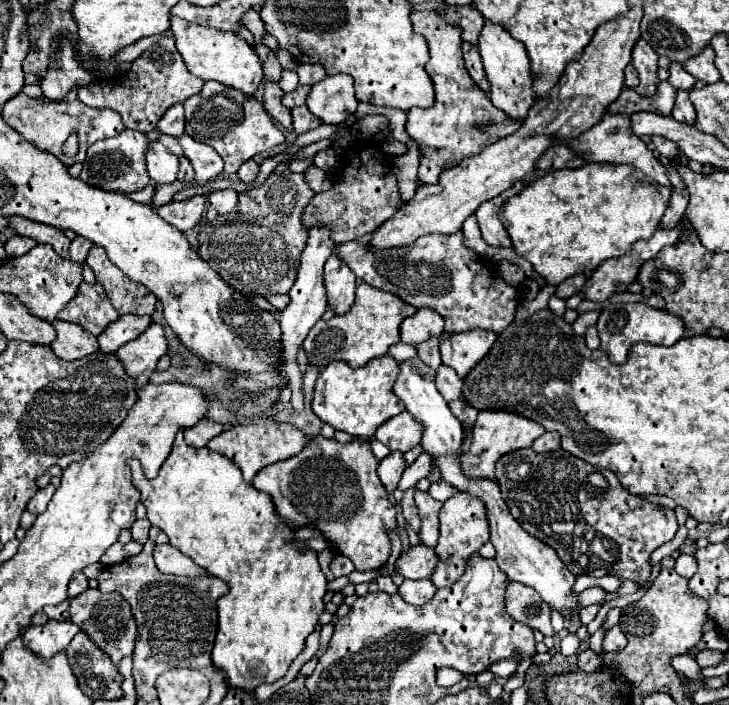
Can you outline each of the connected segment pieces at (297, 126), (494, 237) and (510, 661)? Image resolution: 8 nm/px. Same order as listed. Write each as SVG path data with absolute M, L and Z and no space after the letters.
M306 106L292 108L292 118L294 118L294 132L296 134L304 134L304 132L320 126L318 120L314 120L314 116L310 116L310 110Z
M516 182L512 188L508 188L506 192L502 192L502 196L496 196L492 200L488 200L486 204L480 204L476 210L476 218L482 230L482 238L492 244L492 246L510 246L510 236L506 232L506 228L500 222L498 210L500 206L510 198L516 196L520 190L524 188L524 182Z
M514 654L514 656L506 658L506 660L500 660L500 662L490 666L492 674L500 676L500 678L510 678L516 672L516 668L518 668L518 654Z

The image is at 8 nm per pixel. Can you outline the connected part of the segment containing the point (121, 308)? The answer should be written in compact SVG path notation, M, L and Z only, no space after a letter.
M94 246L88 252L86 264L94 270L96 280L104 286L110 302L120 314L152 314L156 296L128 276L118 274L118 268L108 260L102 246Z

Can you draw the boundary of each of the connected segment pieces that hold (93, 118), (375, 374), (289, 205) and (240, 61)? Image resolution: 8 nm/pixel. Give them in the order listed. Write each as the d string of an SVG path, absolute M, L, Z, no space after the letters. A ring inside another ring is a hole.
M18 92L18 96L10 98L4 108L2 108L2 118L32 146L54 154L64 166L72 166L76 162L84 162L86 158L86 148L98 140L106 140L106 138L114 138L124 130L122 118L118 116L118 112L108 110L108 108L90 108L86 104L82 104L76 96L74 102L64 104L64 102L54 102L54 100L38 100L38 98L30 98L24 92ZM72 130L76 130L78 134L78 154L74 158L68 158L62 154L62 144L66 142L66 138L72 134Z
M388 354L370 360L362 368L350 368L346 362L330 362L316 380L312 410L334 430L344 430L360 438L372 438L378 426L404 412L402 402L392 392L394 376L398 376L398 362Z
M290 170L272 172L264 186L242 192L232 212L204 222L198 232L198 254L204 258L234 290L244 296L280 290L286 294L296 278L300 254L308 240L308 230L302 224L302 212L314 198L314 192L304 180L304 174Z
M172 18L172 34L176 40L176 50L194 76L202 80L216 80L246 92L246 96L254 96L258 84L264 78L262 62L242 36L238 36L236 32L220 32L216 28L198 26L182 18Z

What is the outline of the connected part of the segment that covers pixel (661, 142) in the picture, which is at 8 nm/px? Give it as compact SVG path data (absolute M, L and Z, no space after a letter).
M652 136L652 142L654 142L656 150L658 150L662 156L668 156L668 158L670 158L670 156L676 156L676 154L678 154L678 146L676 146L674 142L662 138L662 136Z

